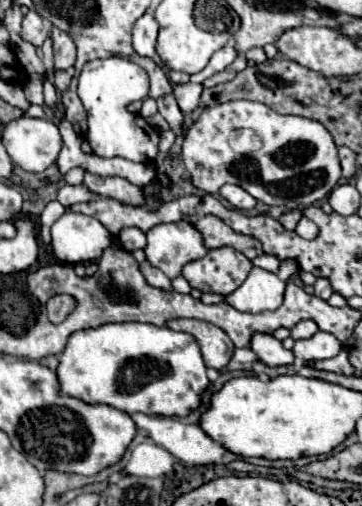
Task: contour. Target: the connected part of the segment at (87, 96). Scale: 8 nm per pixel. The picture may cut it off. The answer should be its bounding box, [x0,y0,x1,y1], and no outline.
[79,57,159,163]

